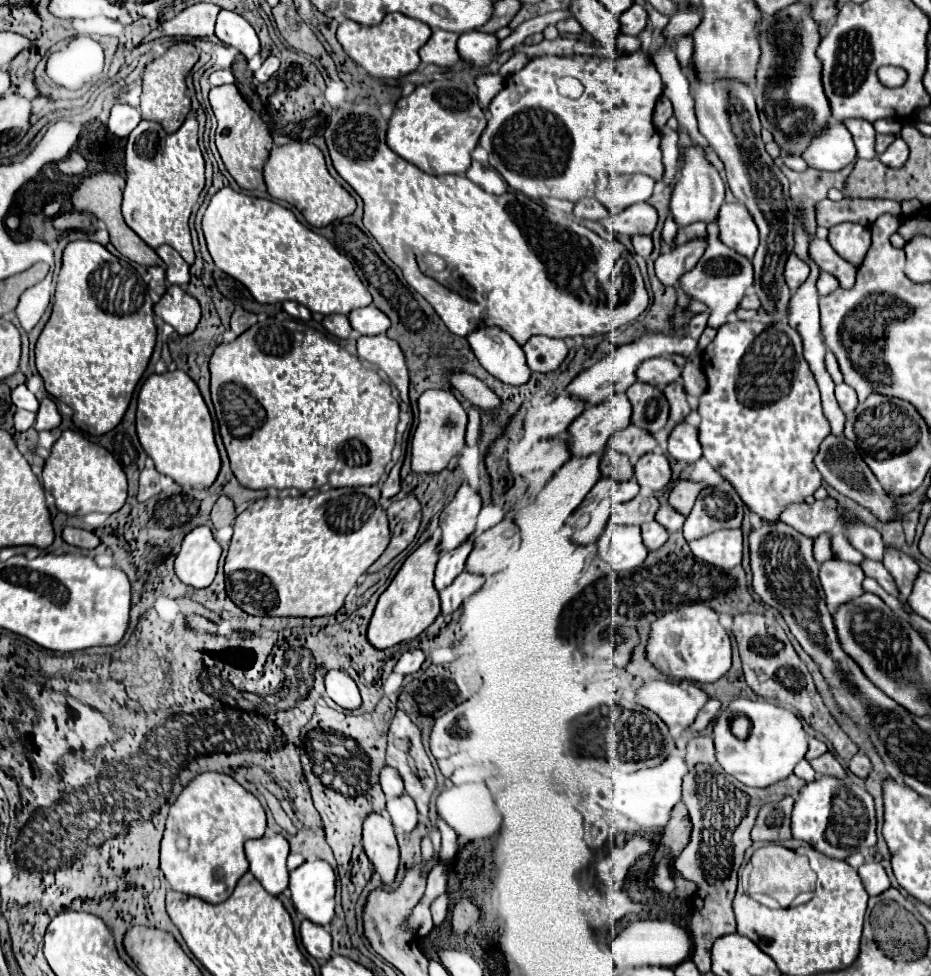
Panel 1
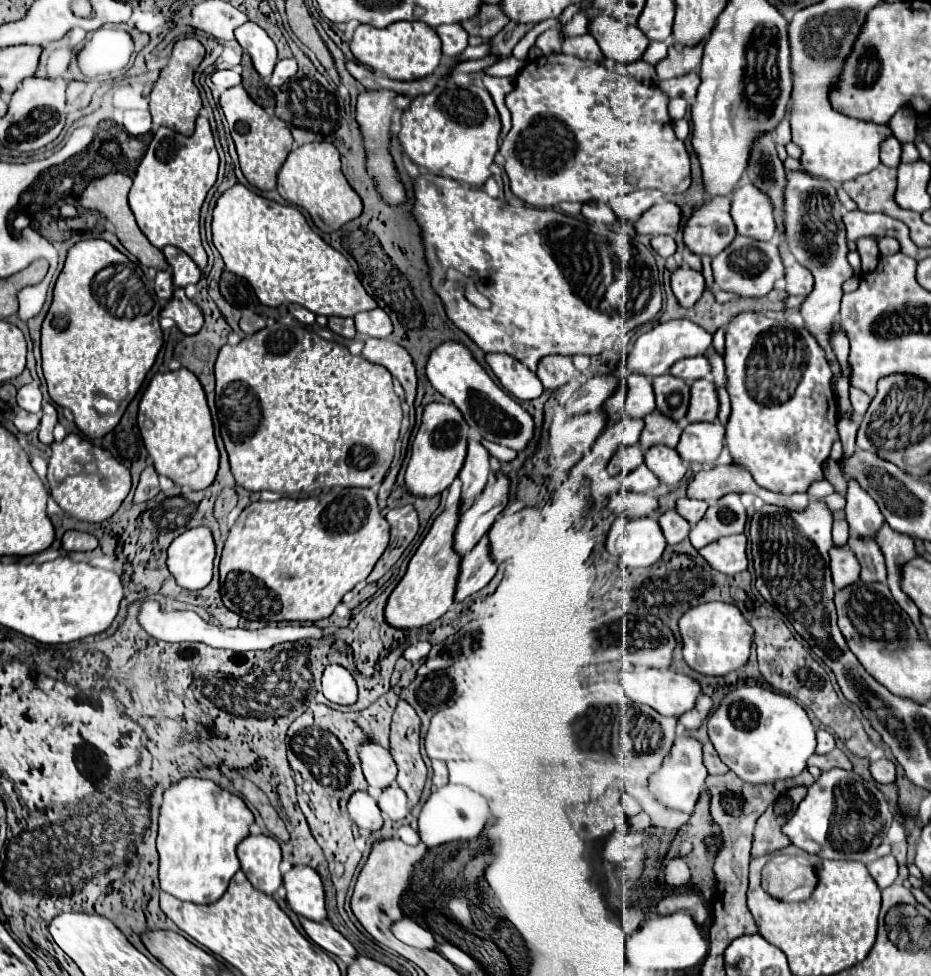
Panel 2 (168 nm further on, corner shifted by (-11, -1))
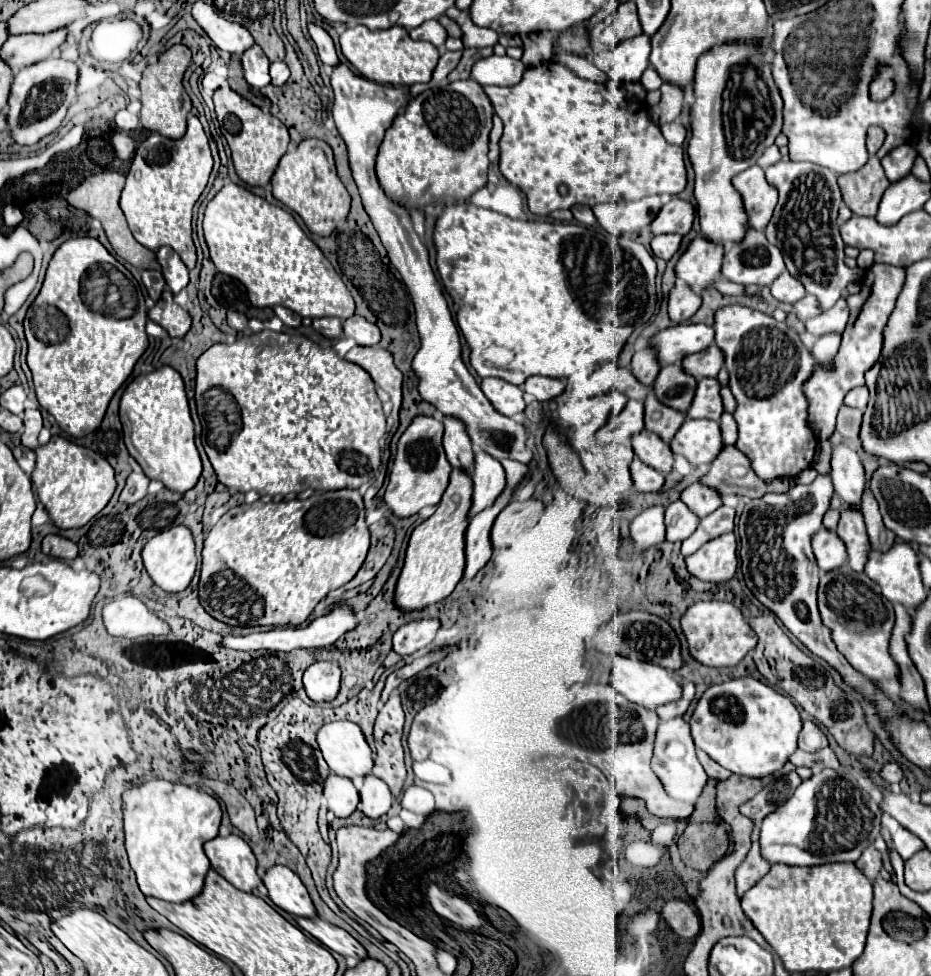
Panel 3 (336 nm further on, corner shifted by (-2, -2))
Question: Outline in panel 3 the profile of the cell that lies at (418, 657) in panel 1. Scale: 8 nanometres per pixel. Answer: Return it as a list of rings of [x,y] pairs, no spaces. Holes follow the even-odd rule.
[[[424,618],[400,626],[394,634],[394,652],[398,652],[400,656],[410,656],[424,650],[436,638],[438,628],[440,628],[438,618]]]

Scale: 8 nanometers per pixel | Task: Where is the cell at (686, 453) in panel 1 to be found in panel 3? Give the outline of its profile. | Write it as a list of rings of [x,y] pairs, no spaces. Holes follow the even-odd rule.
[[[688,418],[676,432],[670,448],[674,454],[682,454],[690,464],[710,464],[722,450],[720,424],[714,420]]]

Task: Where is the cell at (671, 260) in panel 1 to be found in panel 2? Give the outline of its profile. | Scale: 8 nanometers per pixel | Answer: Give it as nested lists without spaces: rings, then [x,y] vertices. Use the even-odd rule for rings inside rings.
[[[681,265],[671,273],[671,289],[683,307],[691,307],[697,303],[697,299],[705,289],[703,273]]]

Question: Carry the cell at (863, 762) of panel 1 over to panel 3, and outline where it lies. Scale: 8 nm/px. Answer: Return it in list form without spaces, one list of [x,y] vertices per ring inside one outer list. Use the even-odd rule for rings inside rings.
[[[889,762],[882,768],[880,776],[882,776],[888,784],[896,784],[896,782],[900,782],[900,780],[904,778],[904,772],[902,772],[902,768],[900,768],[896,762]]]

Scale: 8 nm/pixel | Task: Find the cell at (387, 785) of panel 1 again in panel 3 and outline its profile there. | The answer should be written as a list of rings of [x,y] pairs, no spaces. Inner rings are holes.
[[[338,720],[324,724],[316,734],[318,748],[326,758],[330,770],[346,778],[364,778],[372,772],[372,750],[364,740],[358,724],[350,720]]]

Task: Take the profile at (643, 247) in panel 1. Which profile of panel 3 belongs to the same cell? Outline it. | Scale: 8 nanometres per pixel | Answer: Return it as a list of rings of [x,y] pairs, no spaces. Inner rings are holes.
[[[662,234],[662,236],[654,236],[652,240],[652,250],[658,258],[662,260],[670,260],[676,250],[680,248],[680,242],[682,242],[682,236],[680,234]]]

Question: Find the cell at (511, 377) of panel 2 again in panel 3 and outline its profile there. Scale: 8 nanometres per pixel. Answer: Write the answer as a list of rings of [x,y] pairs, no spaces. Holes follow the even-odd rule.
[[[484,378],[480,382],[480,390],[502,416],[514,416],[526,408],[524,390],[500,378]]]

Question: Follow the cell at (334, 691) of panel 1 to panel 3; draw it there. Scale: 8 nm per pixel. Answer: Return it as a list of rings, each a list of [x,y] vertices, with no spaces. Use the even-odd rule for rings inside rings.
[[[314,662],[306,668],[302,680],[312,702],[330,702],[340,690],[340,668],[336,662]]]

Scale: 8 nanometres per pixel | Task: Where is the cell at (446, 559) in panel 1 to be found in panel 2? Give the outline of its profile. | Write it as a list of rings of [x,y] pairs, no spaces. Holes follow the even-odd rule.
[[[495,475],[495,479],[491,477],[481,497],[459,519],[453,543],[453,549],[459,557],[463,557],[463,553],[469,553],[479,543],[479,537],[487,535],[497,515],[505,509],[507,499],[509,479],[505,475]]]

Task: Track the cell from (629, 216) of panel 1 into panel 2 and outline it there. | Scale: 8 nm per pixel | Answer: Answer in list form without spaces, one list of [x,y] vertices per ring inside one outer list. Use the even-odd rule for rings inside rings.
[[[659,201],[639,221],[633,223],[639,235],[671,235],[675,237],[681,221],[681,209],[671,201]]]

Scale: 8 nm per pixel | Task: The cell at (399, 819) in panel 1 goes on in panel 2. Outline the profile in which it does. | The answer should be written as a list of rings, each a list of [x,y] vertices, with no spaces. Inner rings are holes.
[[[391,785],[387,787],[379,799],[377,799],[381,811],[385,813],[385,817],[393,819],[393,821],[403,821],[409,813],[409,805],[407,805],[407,795],[403,793],[403,789],[399,789],[399,785]]]

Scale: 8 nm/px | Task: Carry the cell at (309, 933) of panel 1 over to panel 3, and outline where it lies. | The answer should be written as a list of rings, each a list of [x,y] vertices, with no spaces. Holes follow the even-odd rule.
[[[298,918],[296,922],[304,932],[314,936],[318,942],[322,942],[332,952],[338,952],[346,958],[356,958],[356,960],[368,958],[366,948],[352,934],[348,934],[344,928],[334,926],[320,918]]]

